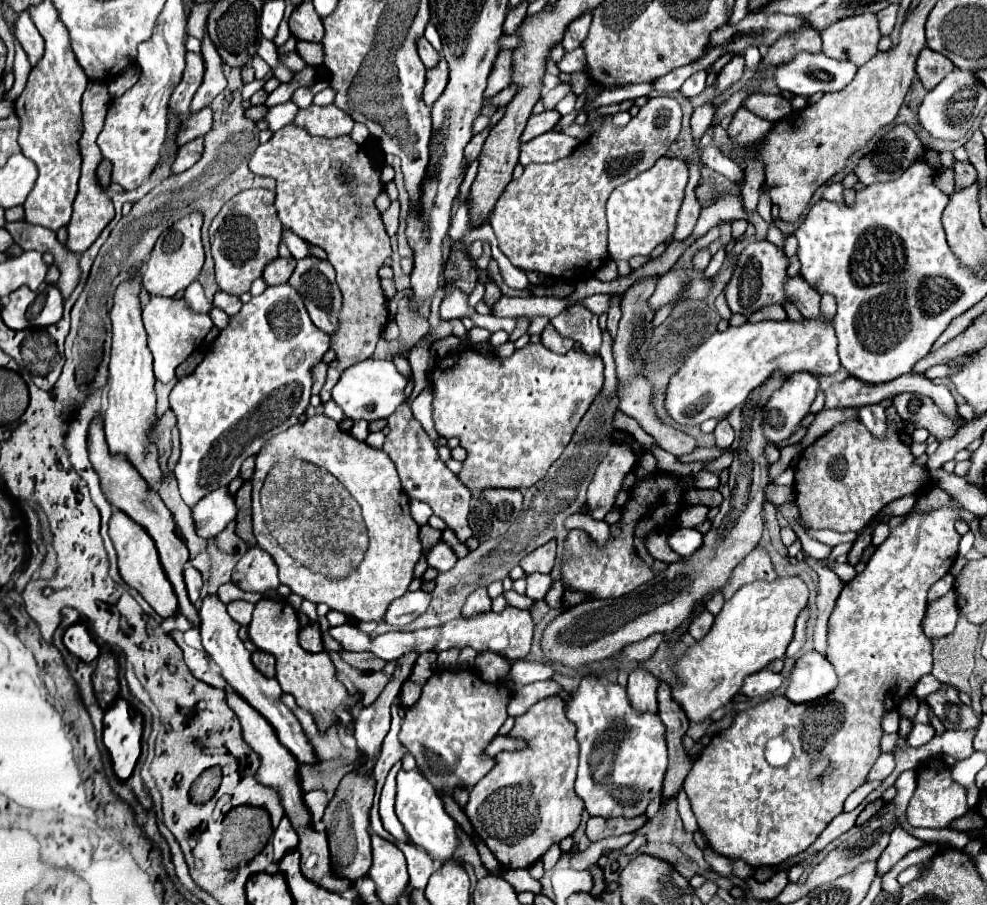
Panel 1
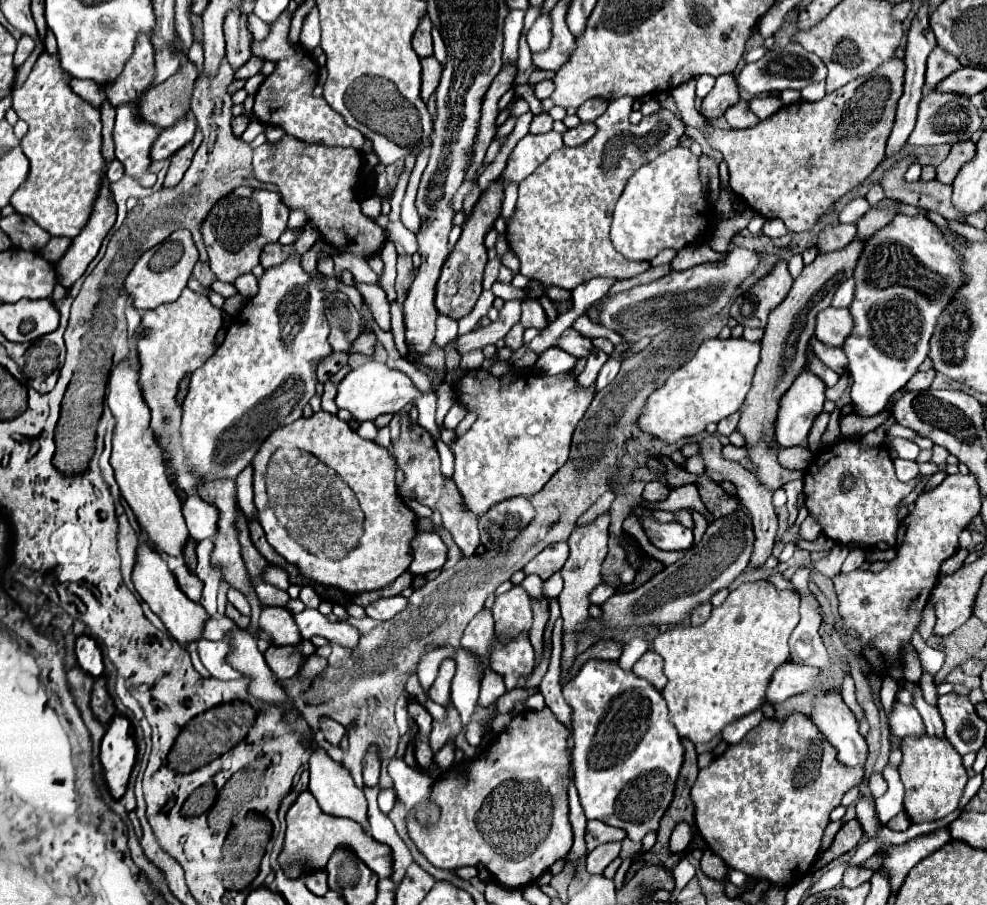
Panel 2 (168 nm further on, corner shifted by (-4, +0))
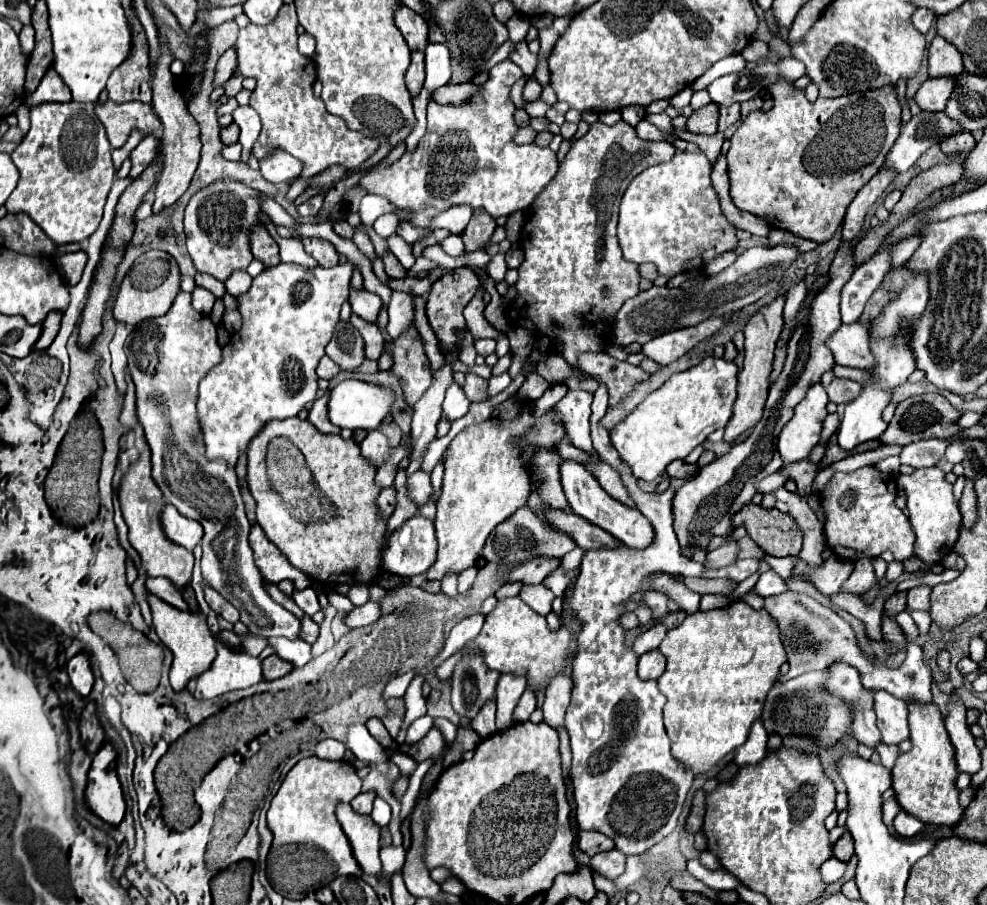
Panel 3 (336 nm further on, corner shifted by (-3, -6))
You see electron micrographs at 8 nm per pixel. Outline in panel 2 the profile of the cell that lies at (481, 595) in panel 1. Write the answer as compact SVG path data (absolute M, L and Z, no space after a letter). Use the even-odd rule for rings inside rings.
M483 608L465 628L465 634L461 638L461 646L477 652L483 660L487 660L487 654L493 646L493 638L495 638L493 614L491 614L491 610Z

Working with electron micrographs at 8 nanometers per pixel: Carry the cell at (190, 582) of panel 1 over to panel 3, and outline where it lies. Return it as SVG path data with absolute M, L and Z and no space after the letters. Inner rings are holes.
M146 578L146 590L152 596L164 600L166 604L170 604L174 608L180 608L182 612L188 610L188 604L182 600L180 590L176 590L170 580L164 580L164 578Z

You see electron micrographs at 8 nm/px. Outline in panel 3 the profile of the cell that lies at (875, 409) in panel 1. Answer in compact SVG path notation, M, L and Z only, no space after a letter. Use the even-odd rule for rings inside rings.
M922 440L922 442L912 442L910 446L904 446L900 452L901 464L912 466L912 468L928 468L936 466L944 458L946 450L944 440Z

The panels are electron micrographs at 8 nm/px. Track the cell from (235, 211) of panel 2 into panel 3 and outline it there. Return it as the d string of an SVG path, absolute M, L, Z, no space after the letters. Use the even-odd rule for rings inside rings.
M216 180L216 184L208 184L208 188L202 188L200 192L196 192L186 210L184 210L184 232L188 238L188 252L192 256L192 262L196 266L198 272L206 272L212 274L218 280L226 280L234 270L246 270L248 264L252 262L252 252L250 252L250 244L248 244L248 236L252 226L260 224L258 212L260 212L260 202L256 198L256 190L248 188L246 184L240 184L236 180Z

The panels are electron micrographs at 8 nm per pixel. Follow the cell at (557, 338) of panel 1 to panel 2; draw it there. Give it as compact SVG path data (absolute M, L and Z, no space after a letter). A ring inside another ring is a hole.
M567 328L567 330L559 336L559 340L557 340L557 348L565 350L567 354L571 354L571 356L575 356L575 358L581 358L581 356L589 356L593 344L591 344L589 338L581 336L577 330Z

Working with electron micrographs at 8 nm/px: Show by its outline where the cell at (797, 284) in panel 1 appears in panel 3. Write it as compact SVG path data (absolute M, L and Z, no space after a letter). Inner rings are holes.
M860 322L842 324L842 328L828 338L828 348L840 366L852 366L860 370L876 366L876 360L872 360L872 350L868 348L868 328L864 328Z

